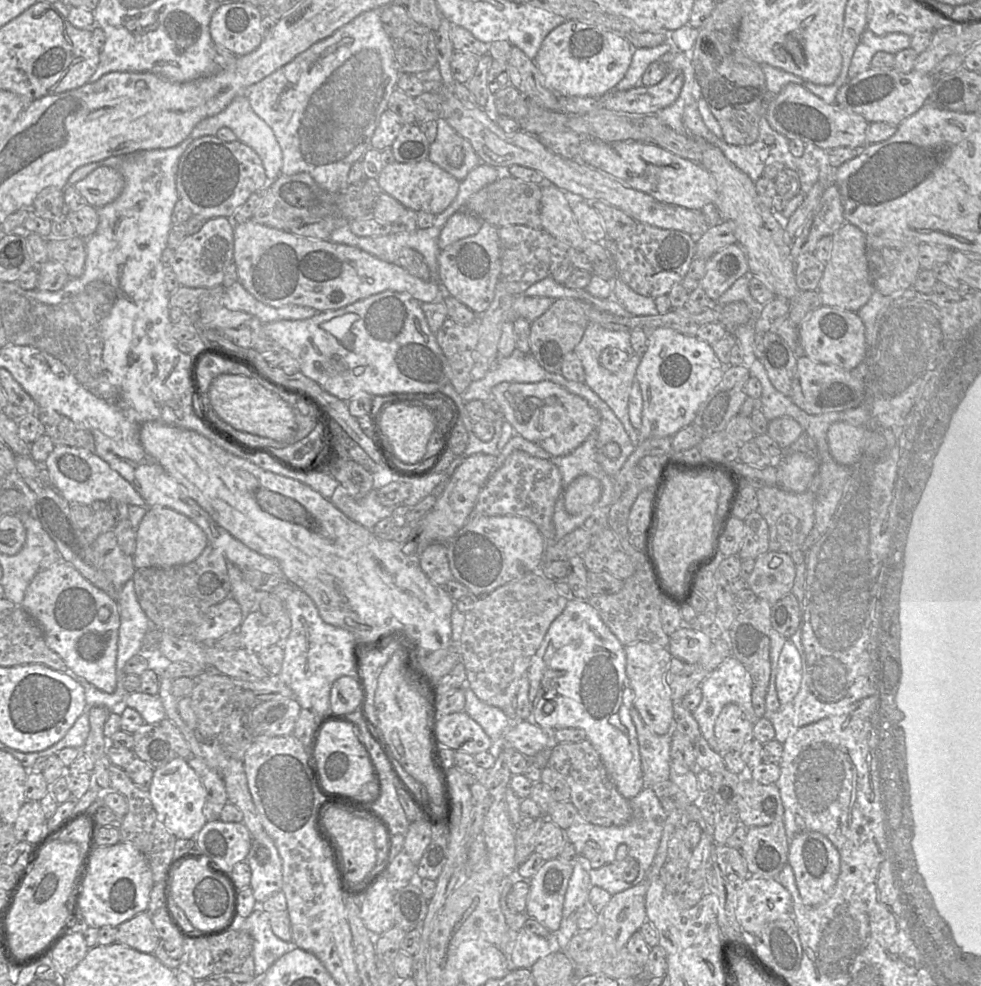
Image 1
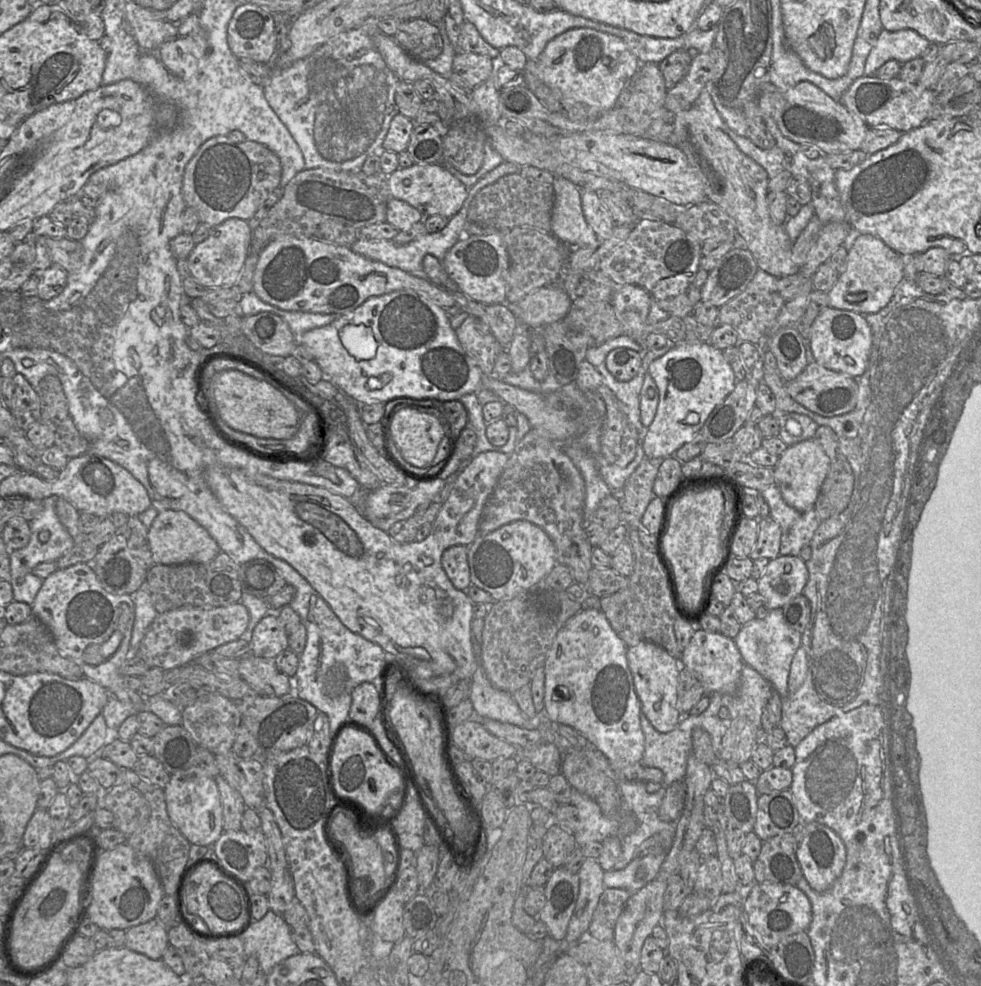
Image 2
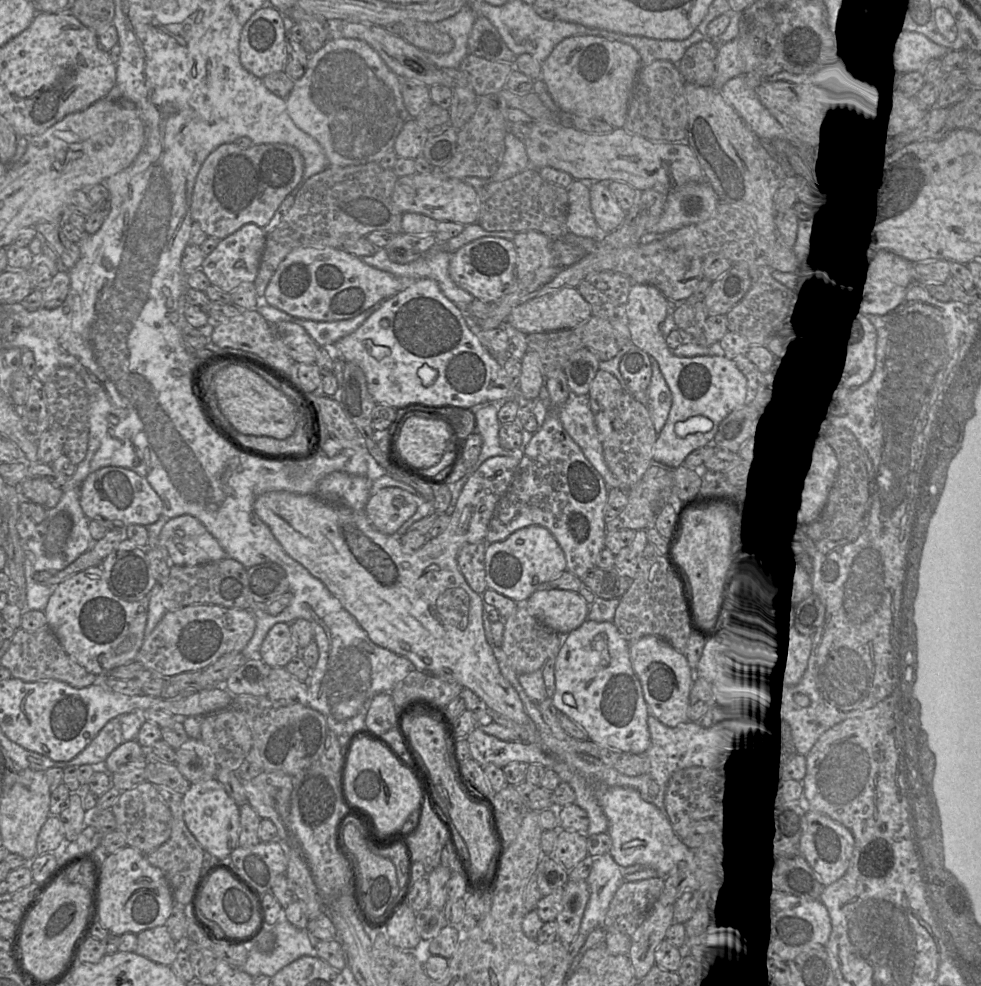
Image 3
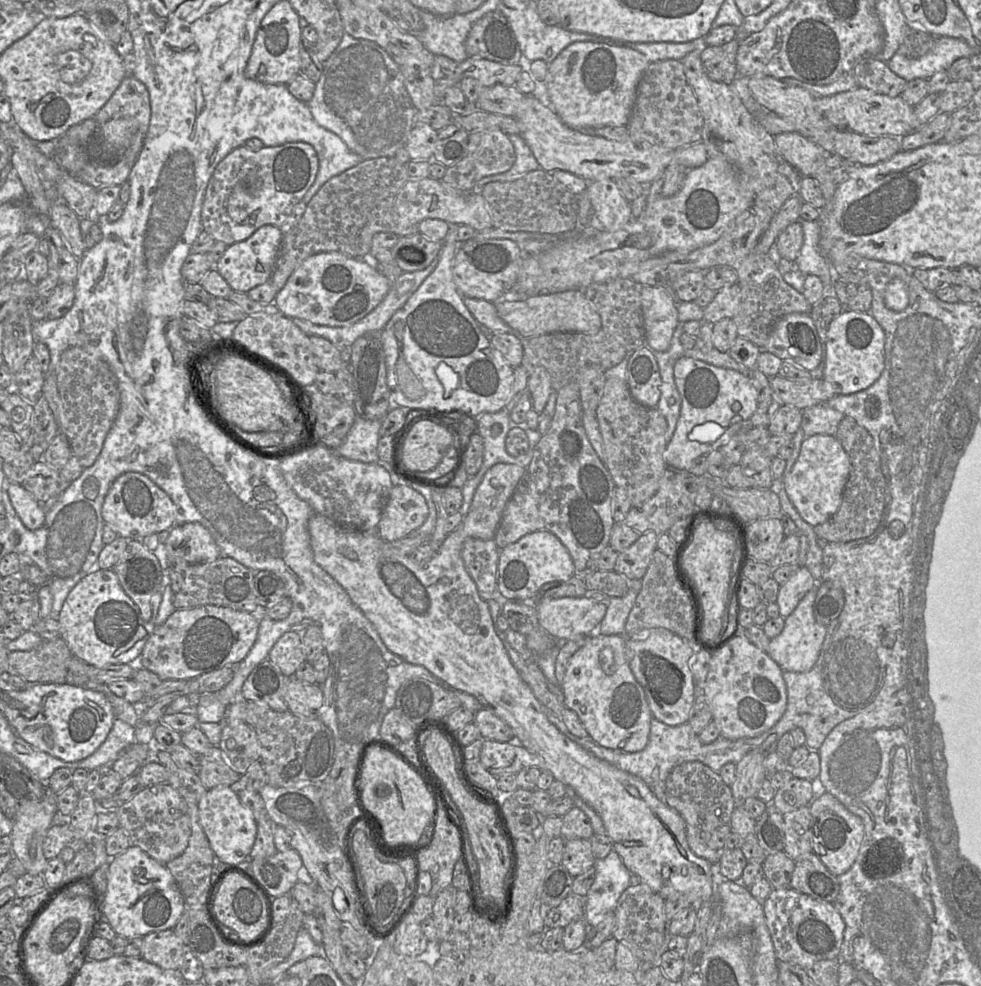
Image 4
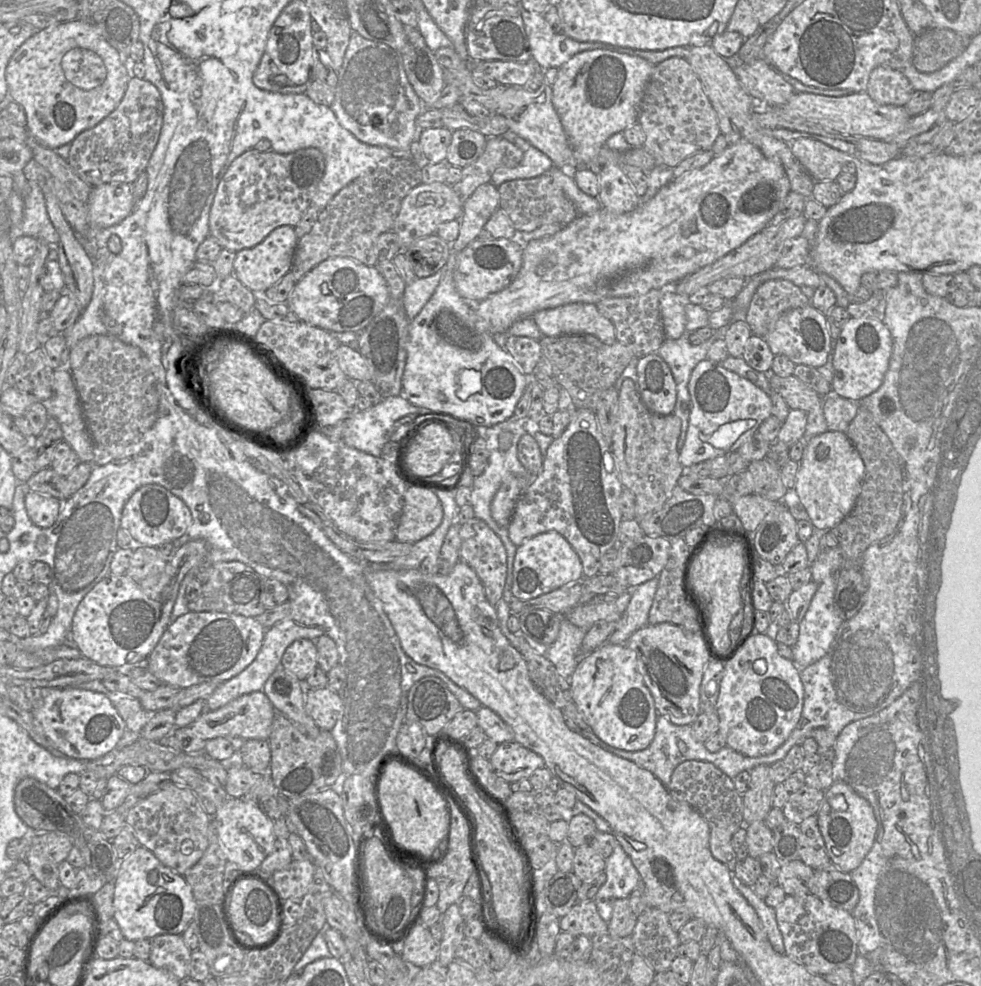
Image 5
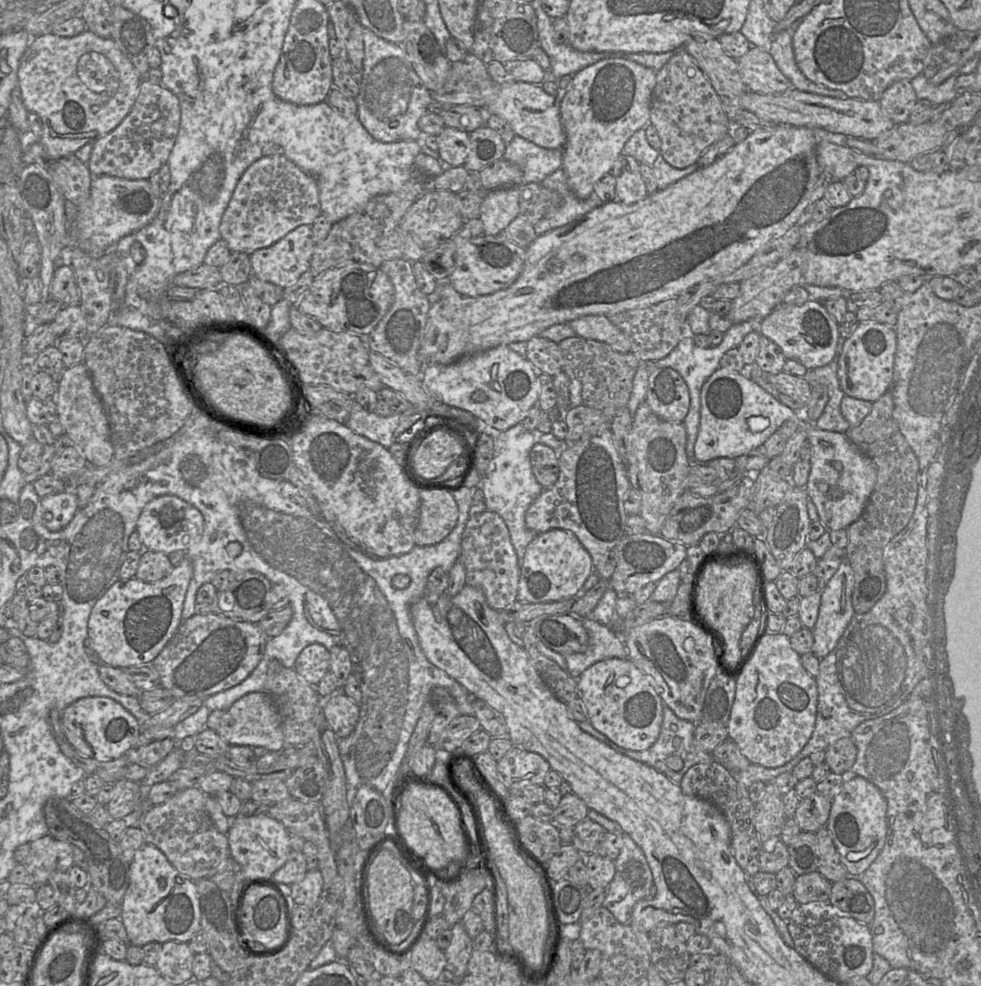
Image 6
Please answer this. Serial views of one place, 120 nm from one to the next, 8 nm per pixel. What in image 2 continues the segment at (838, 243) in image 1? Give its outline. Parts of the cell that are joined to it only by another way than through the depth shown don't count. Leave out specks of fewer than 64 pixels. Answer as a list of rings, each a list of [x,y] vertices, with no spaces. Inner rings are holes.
[[[858,234],[848,249],[844,268],[834,287],[827,293],[829,306],[835,309],[856,312],[862,315],[877,313],[883,309],[894,295],[896,287],[904,279],[904,257],[882,240],[869,234]]]

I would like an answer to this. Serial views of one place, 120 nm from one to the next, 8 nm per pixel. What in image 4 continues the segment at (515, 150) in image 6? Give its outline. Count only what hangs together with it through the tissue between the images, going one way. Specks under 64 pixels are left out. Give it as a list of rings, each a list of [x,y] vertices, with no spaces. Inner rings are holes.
[[[511,134],[508,135],[508,138],[513,144],[515,150],[515,162],[513,166],[504,173],[490,175],[480,179],[473,188],[474,192],[480,192],[480,189],[487,183],[513,181],[540,168],[530,147],[521,135]]]

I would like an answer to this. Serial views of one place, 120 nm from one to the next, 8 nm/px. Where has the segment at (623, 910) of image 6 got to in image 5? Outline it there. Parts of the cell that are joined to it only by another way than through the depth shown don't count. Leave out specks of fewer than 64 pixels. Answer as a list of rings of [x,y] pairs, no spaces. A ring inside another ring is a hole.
[[[617,845],[605,861],[606,881],[593,901],[601,918],[608,923],[614,904],[632,894],[641,881],[641,876],[621,845]]]

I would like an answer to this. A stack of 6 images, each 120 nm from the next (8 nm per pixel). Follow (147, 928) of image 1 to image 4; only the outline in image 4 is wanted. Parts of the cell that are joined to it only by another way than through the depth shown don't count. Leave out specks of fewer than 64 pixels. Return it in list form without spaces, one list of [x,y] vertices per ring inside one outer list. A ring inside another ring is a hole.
[[[173,929],[152,932],[142,938],[141,958],[166,970],[179,970],[186,951],[190,949],[177,937]]]

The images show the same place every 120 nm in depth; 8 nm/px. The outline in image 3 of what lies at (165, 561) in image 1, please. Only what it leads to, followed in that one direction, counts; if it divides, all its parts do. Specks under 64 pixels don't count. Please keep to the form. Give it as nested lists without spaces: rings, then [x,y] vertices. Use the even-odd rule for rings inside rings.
[[[190,515],[169,519],[159,535],[171,565],[201,565],[227,557],[205,526]]]

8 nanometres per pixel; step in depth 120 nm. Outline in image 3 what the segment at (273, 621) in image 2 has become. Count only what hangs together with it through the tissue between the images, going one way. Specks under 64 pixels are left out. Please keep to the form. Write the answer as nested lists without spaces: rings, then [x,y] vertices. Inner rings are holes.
[[[280,622],[267,633],[258,657],[271,668],[284,668],[297,655],[299,647],[292,638],[289,624]]]

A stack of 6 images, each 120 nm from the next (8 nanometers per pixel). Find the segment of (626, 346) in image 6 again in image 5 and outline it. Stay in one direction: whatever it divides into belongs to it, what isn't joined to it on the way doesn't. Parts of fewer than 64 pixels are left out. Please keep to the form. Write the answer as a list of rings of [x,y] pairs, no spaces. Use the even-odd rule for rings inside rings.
[[[569,303],[555,308],[544,309],[534,313],[531,317],[537,324],[543,336],[561,335],[593,335],[605,344],[616,341],[615,327],[612,322],[604,317],[595,304]]]

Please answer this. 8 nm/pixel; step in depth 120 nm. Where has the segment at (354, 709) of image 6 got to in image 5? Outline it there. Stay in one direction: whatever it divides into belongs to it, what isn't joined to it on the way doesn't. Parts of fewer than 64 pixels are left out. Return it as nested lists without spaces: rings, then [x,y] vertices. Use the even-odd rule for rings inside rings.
[[[328,688],[307,689],[305,709],[321,730],[331,731],[343,714],[344,704],[339,694]]]

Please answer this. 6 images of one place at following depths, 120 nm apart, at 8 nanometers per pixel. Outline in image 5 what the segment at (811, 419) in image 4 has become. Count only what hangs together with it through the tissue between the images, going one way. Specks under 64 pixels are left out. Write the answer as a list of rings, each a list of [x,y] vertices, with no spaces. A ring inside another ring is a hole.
[[[834,393],[822,397],[822,409],[829,431],[844,432],[859,410],[859,402]]]

